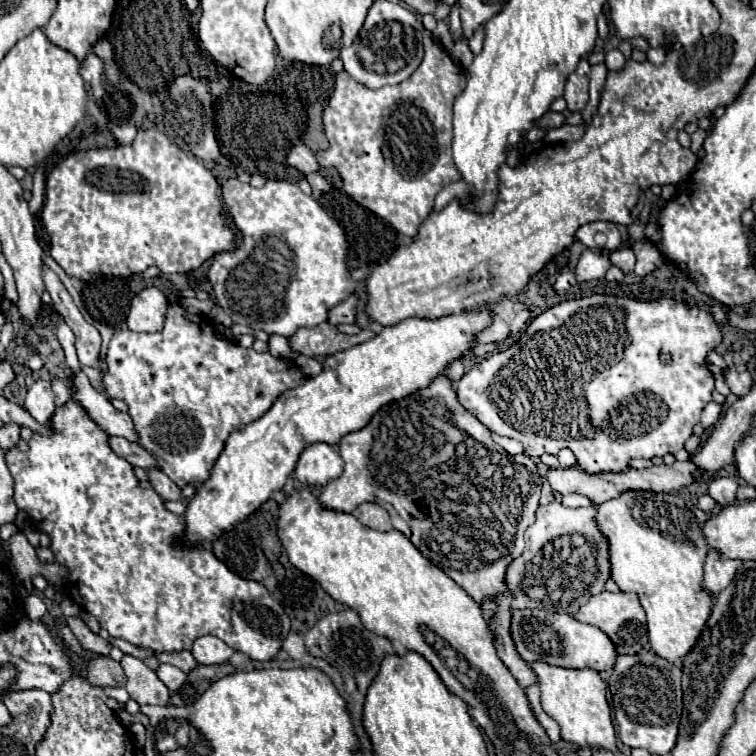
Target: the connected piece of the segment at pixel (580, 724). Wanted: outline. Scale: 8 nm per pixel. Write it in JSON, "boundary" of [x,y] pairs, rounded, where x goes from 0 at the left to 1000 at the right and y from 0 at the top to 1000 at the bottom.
{"boundary":[[[704,876],[704,886],[712,892],[712,907],[717,915],[720,942],[741,958],[741,974],[749,981],[765,984],[767,989],[807,992],[815,995],[815,968],[802,926],[802,905],[786,886],[751,886],[728,881],[720,876]]]}

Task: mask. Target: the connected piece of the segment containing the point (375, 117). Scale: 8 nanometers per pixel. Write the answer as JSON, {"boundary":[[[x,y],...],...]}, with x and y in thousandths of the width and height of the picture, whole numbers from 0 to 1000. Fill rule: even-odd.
{"boundary":[[[561,42],[561,79],[540,106],[524,114],[487,119],[468,108],[458,95],[450,95],[444,98],[437,135],[426,148],[429,177],[437,193],[434,198],[418,201],[421,217],[426,222],[442,222],[455,241],[455,254],[466,265],[542,315],[553,307],[556,294],[571,280],[577,257],[587,246],[608,238],[603,220],[598,220],[598,135],[603,132],[603,103],[606,119],[614,119],[614,93],[571,53],[569,42]]]}

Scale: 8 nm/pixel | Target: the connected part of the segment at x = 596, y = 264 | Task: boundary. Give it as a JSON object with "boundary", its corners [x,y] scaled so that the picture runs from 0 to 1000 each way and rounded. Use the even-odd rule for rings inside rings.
{"boundary":[[[772,331],[770,341],[762,352],[762,368],[765,368],[765,373],[796,368],[807,352],[810,349],[804,347],[804,341],[799,336],[786,336],[783,331]]]}

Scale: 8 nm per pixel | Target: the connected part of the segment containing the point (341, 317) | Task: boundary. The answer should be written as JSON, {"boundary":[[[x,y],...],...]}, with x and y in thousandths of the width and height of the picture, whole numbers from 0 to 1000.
{"boundary":[[[463,392],[455,399],[444,402],[434,413],[434,426],[437,429],[466,429],[468,426],[468,415],[471,415],[471,392]]]}

